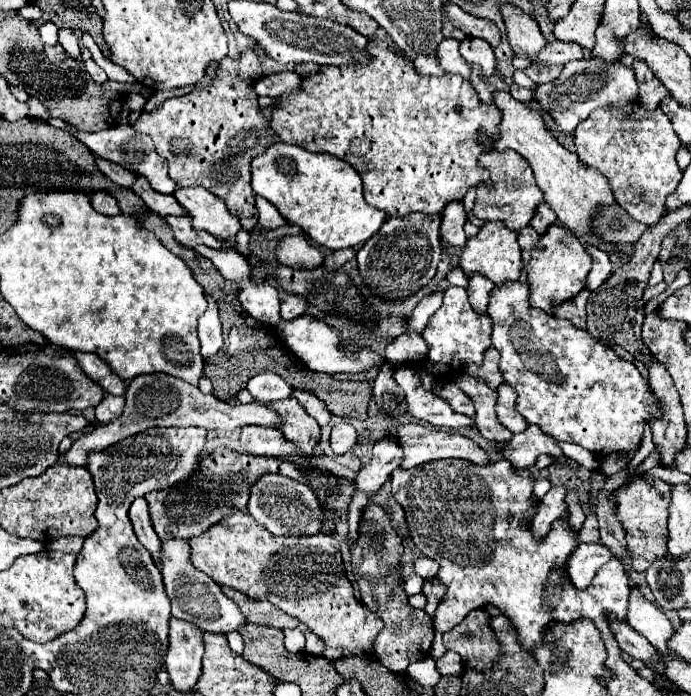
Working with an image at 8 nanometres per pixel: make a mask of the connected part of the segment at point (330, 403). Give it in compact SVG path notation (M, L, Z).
M145 211L139 217L139 223L153 231L155 237L177 257L181 257L189 269L193 269L193 277L195 281L201 283L201 287L205 289L205 293L209 293L217 305L219 305L219 317L223 323L223 339L225 345L219 349L219 353L215 357L209 357L205 361L205 375L211 379L213 383L213 395L219 397L221 401L229 401L231 397L237 397L239 389L245 389L247 381L261 373L261 371L275 371L277 375L281 375L293 389L301 389L307 393L313 393L315 397L319 397L327 409L333 415L339 417L355 417L355 419L367 419L367 403L371 399L371 389L369 383L363 381L337 381L327 373L315 373L309 371L305 365L297 363L297 359L291 355L291 351L283 345L281 337L275 333L275 329L269 329L265 325L261 325L257 319L253 319L249 313L245 313L245 309L241 307L239 299L237 299L237 285L223 279L221 273L215 269L215 265L199 255L193 255L189 247L179 245L173 237L171 237L171 229L167 229L167 225L163 225L163 217Z

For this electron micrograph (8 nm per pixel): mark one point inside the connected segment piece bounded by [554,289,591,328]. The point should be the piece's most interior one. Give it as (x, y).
(575, 311)

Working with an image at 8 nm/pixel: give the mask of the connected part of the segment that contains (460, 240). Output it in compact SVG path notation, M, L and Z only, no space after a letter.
M457 201L455 205L447 205L447 209L441 213L441 243L445 249L461 249L467 241L465 233L463 233L463 225L465 225L467 217L465 217L465 209L463 203Z

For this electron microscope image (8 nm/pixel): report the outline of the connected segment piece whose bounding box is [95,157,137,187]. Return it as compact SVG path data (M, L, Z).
M95 157L95 165L101 173L105 173L113 183L117 185L123 185L123 187L131 187L135 183L135 173L131 173L129 169L125 167L119 167L117 163L113 161L107 161L107 159L101 159L101 157Z

